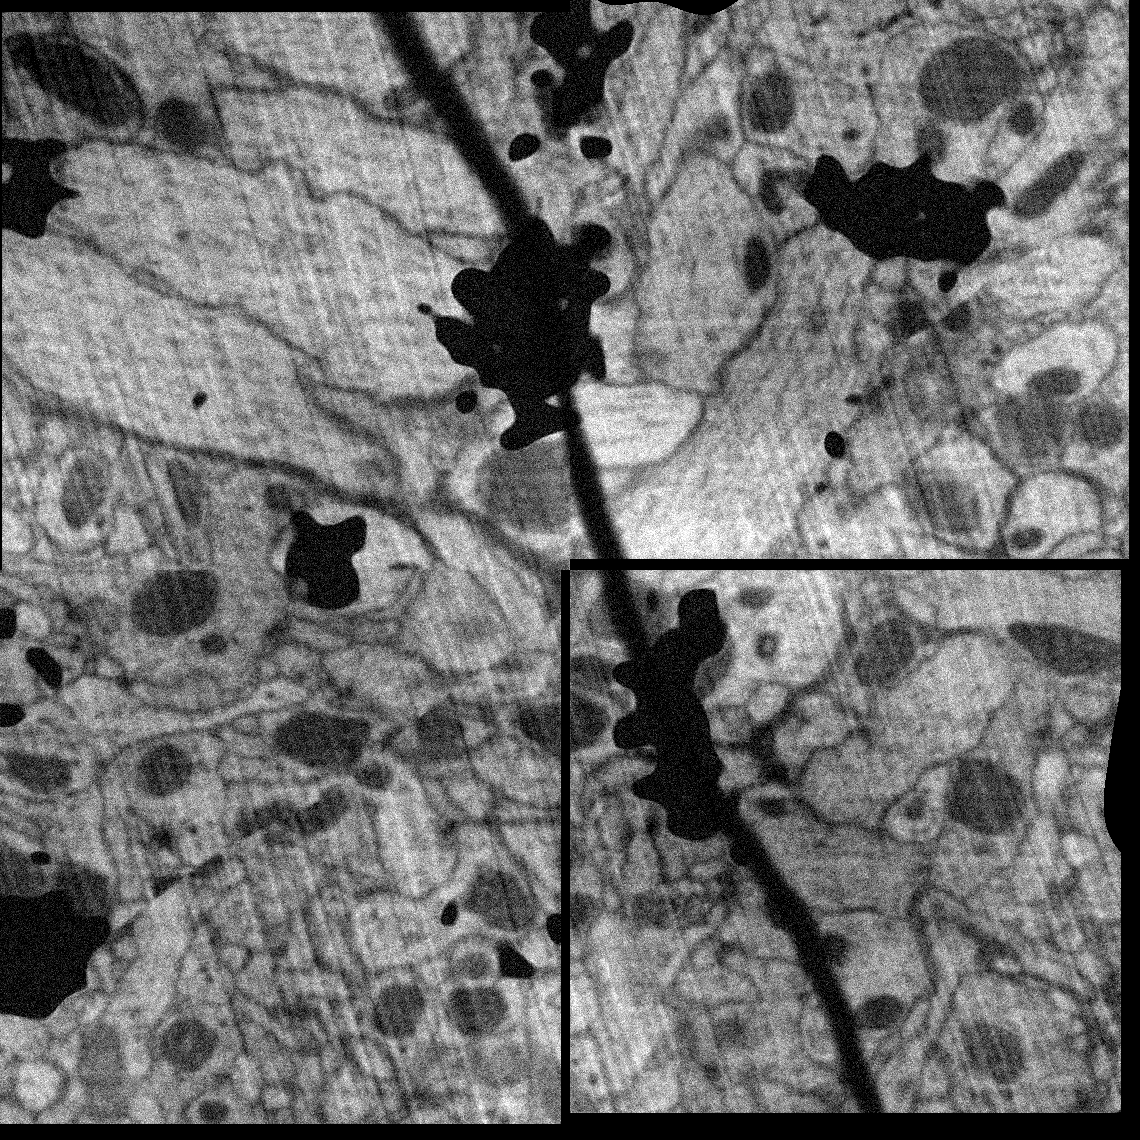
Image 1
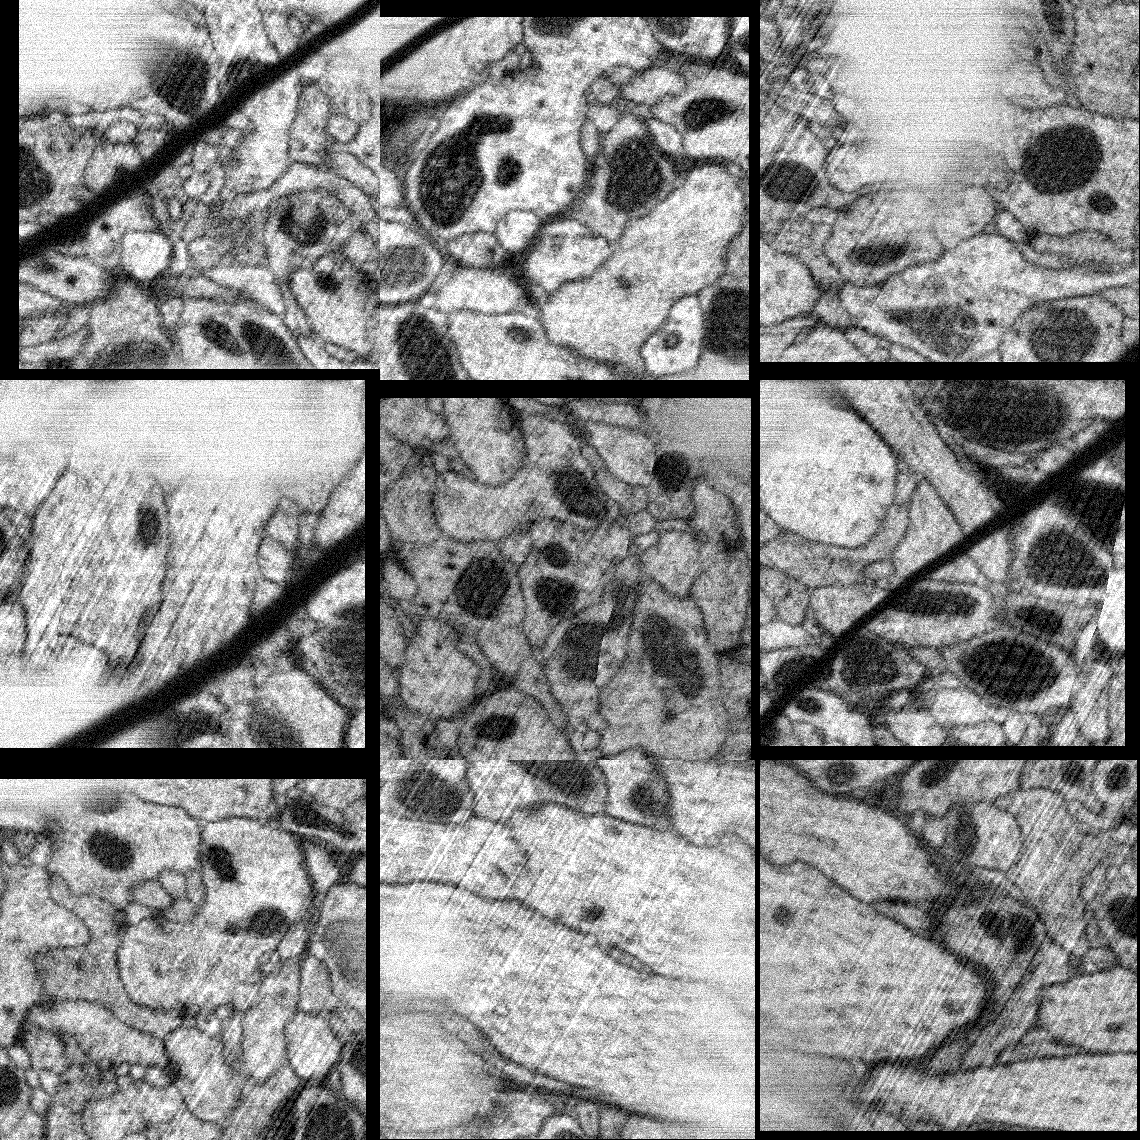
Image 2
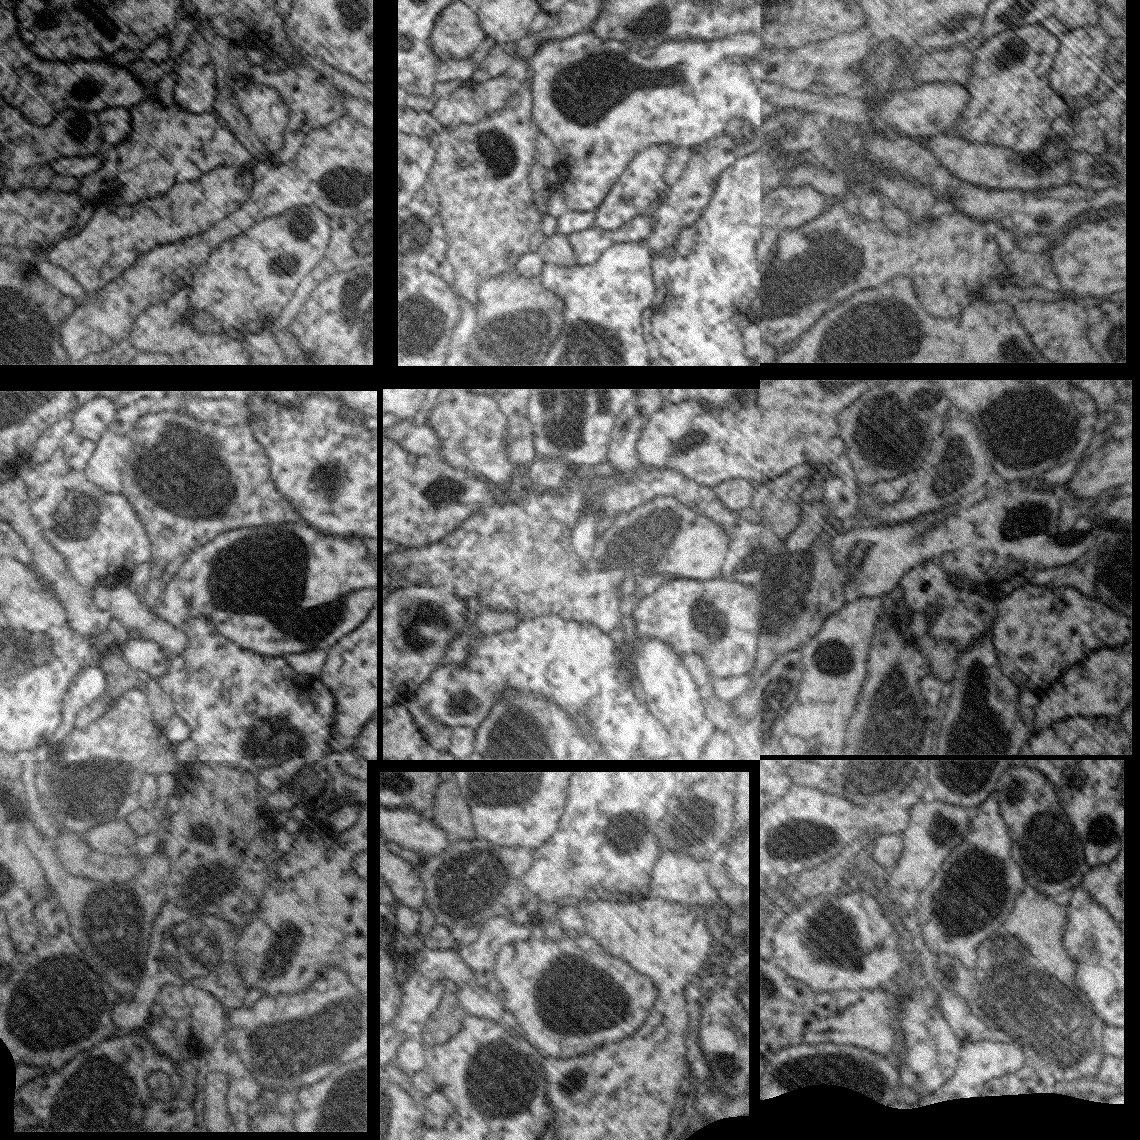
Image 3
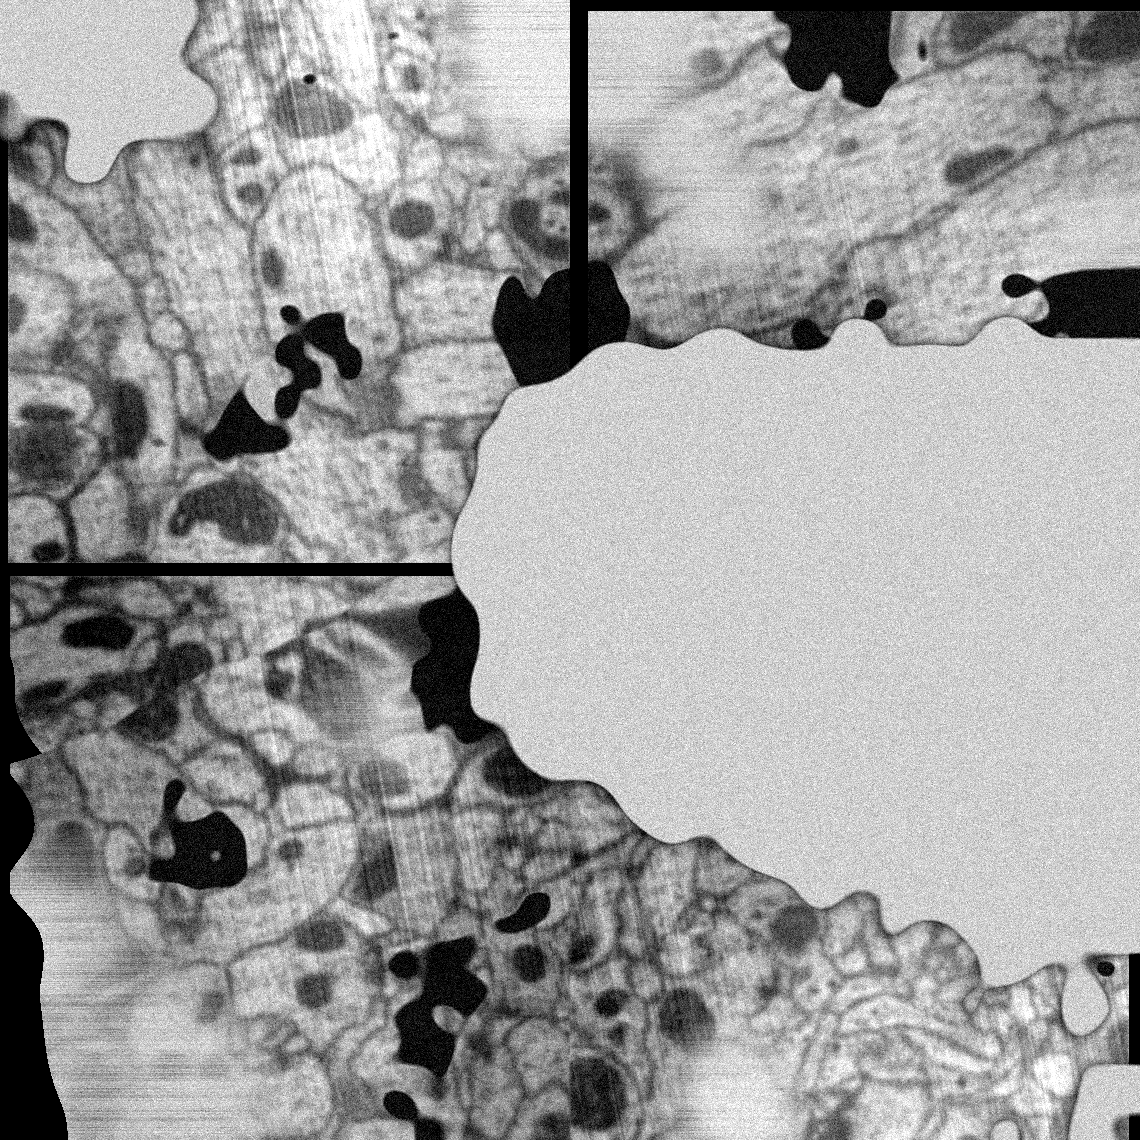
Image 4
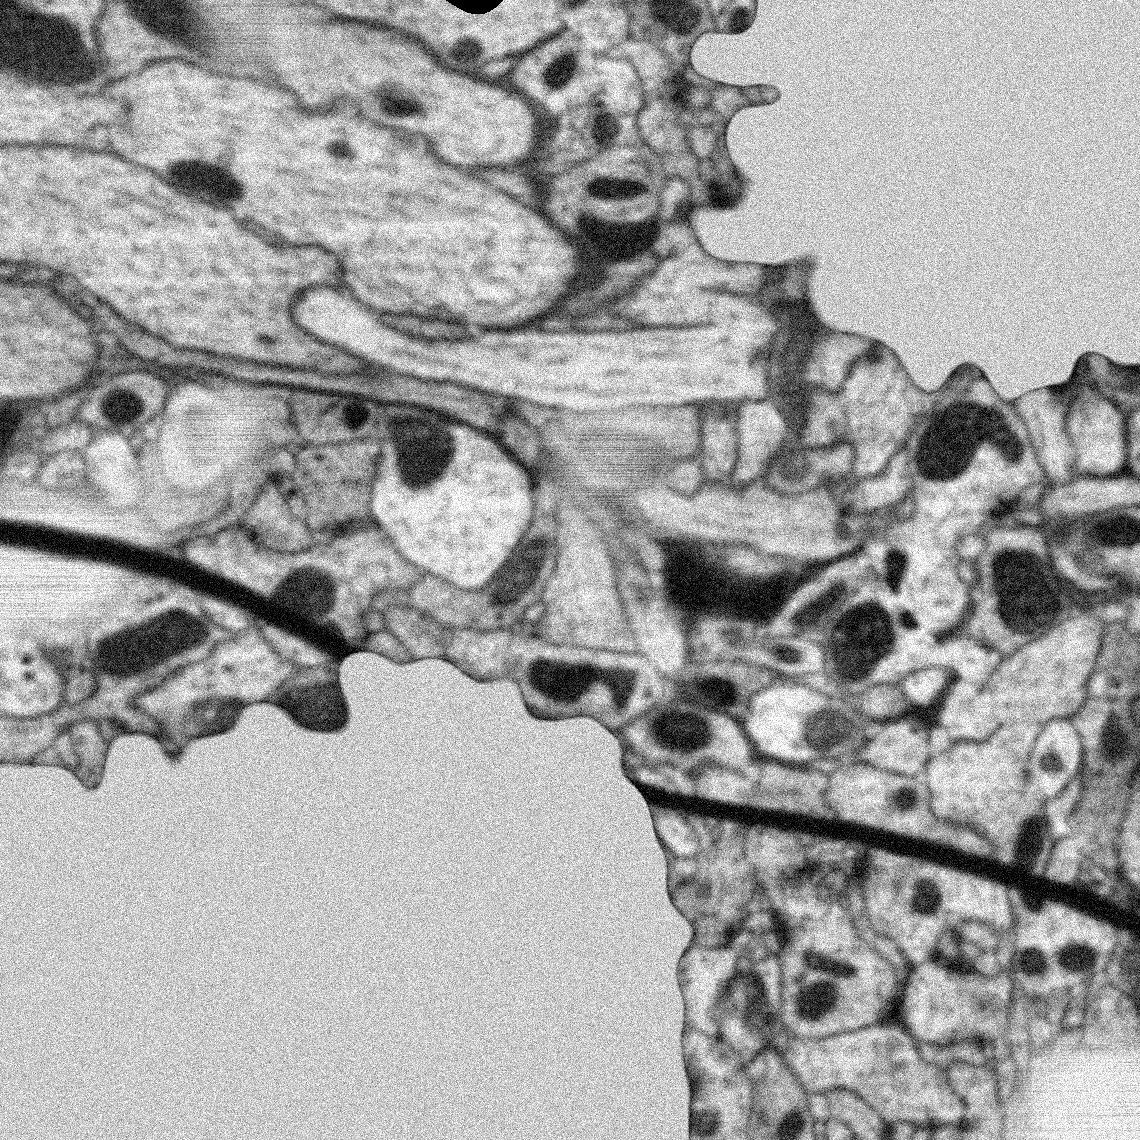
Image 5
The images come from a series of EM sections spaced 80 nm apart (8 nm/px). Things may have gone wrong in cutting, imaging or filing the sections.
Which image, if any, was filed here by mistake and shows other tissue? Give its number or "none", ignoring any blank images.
3

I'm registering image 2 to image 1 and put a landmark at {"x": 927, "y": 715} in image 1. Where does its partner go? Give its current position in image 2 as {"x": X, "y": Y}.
{"x": 675, "y": 247}

